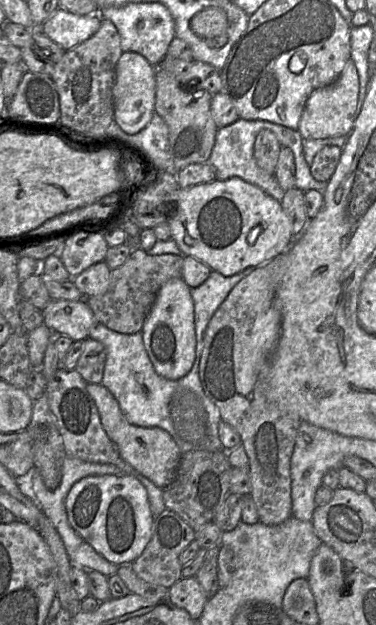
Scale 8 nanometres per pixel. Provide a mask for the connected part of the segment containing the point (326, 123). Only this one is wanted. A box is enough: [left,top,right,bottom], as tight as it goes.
[298,59,360,139]

